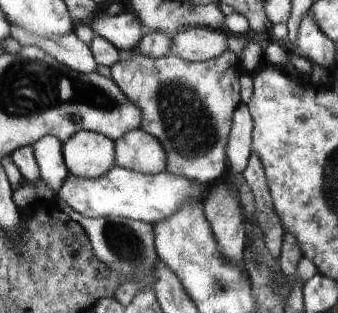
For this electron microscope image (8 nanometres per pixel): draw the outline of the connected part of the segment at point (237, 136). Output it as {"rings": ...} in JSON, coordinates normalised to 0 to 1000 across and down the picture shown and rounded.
{"rings":[[[719,332],[692,361],[692,406],[686,409],[672,502],[680,514],[683,553],[722,553],[746,492],[746,419],[751,393],[734,351]]]}

